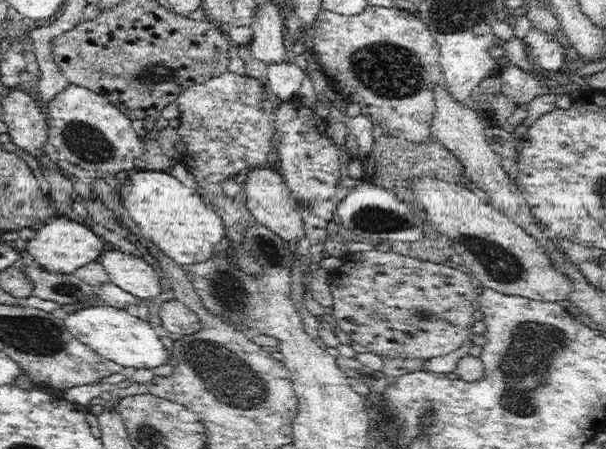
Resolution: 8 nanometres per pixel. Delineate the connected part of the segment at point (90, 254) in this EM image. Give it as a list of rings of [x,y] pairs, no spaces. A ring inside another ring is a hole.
[[[64,216],[54,221],[50,219],[47,225],[37,230],[37,236],[34,239],[27,241],[25,248],[33,255],[34,263],[38,267],[63,275],[73,274],[75,269],[79,269],[91,261],[99,260],[100,255],[104,252],[101,239],[89,226],[69,220]]]

